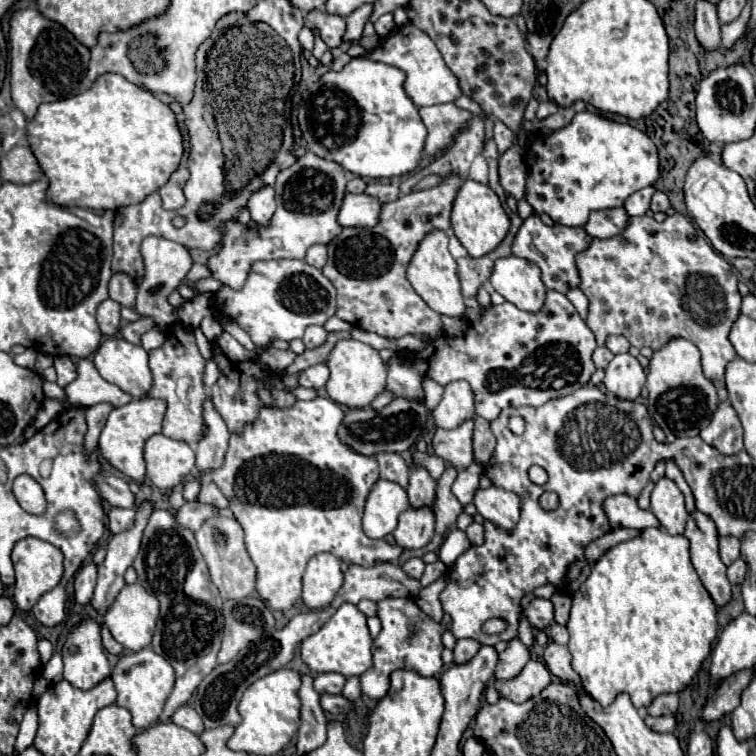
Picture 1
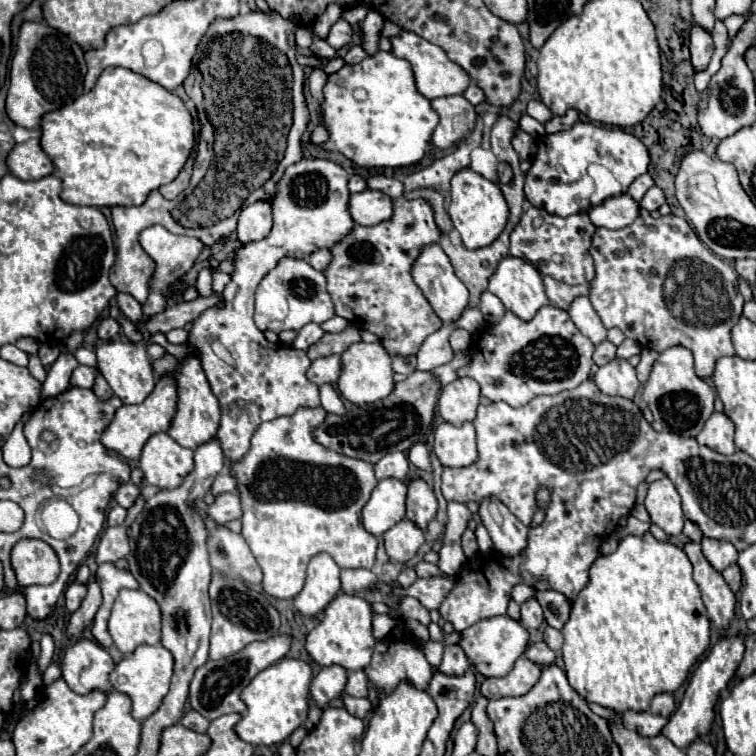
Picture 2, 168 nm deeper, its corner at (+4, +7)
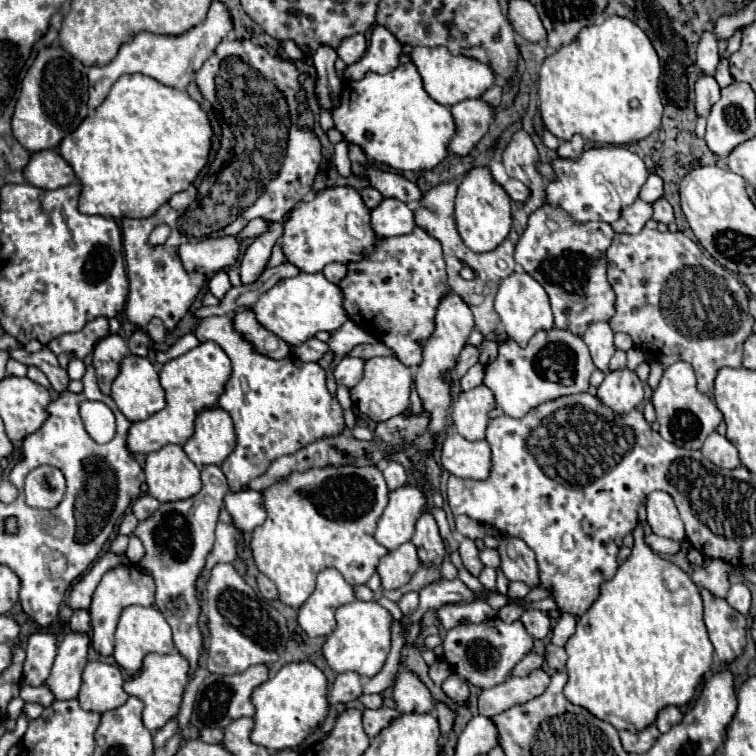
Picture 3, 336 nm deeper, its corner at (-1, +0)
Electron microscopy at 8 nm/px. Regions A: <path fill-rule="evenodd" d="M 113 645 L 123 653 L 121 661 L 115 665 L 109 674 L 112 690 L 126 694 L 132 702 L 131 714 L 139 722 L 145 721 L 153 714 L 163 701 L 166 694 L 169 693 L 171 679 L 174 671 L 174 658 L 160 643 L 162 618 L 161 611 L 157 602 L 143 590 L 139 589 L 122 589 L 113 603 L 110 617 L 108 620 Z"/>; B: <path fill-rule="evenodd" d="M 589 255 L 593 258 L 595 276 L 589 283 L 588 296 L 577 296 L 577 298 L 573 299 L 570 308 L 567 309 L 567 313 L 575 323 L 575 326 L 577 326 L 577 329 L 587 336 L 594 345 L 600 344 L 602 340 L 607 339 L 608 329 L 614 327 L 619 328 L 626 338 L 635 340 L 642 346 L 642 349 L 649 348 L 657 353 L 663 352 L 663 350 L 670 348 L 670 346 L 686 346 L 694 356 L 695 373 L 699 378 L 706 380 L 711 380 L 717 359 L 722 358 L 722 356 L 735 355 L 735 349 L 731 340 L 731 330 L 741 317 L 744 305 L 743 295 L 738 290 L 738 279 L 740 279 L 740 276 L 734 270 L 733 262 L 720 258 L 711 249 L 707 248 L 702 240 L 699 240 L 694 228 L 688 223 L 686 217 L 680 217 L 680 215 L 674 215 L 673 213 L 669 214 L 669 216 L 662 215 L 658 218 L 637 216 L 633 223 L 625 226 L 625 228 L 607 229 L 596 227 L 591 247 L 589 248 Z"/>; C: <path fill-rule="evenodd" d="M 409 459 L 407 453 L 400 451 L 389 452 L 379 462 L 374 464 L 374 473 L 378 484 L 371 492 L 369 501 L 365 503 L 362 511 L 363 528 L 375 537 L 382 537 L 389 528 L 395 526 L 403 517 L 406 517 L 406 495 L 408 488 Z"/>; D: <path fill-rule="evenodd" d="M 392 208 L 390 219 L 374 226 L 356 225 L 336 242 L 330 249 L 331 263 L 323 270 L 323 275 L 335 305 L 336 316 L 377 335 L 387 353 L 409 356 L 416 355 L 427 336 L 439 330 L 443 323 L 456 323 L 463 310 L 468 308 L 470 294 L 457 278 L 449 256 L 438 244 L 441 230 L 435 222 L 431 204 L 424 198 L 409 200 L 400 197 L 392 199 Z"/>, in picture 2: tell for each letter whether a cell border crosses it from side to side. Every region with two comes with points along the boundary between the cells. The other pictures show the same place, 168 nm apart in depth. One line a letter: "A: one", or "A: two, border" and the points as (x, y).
A: two, border (159, 643), (141, 643), (132, 651), (123, 655)
B: two, border (588, 296), (588, 300), (600, 322), (607, 329)
C: two, border (378, 481), (385, 477), (396, 477), (405, 481)
D: two, border (437, 243), (429, 242), (420, 250), (411, 262), (410, 272), (412, 281), (443, 322)

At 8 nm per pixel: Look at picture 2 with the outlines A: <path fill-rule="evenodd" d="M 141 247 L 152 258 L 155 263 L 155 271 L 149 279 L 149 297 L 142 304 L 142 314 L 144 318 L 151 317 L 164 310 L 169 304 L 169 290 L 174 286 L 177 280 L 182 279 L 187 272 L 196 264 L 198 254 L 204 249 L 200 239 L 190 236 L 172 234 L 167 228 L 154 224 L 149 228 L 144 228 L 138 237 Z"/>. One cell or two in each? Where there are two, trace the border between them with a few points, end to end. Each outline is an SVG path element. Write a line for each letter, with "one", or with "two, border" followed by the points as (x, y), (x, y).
A: one

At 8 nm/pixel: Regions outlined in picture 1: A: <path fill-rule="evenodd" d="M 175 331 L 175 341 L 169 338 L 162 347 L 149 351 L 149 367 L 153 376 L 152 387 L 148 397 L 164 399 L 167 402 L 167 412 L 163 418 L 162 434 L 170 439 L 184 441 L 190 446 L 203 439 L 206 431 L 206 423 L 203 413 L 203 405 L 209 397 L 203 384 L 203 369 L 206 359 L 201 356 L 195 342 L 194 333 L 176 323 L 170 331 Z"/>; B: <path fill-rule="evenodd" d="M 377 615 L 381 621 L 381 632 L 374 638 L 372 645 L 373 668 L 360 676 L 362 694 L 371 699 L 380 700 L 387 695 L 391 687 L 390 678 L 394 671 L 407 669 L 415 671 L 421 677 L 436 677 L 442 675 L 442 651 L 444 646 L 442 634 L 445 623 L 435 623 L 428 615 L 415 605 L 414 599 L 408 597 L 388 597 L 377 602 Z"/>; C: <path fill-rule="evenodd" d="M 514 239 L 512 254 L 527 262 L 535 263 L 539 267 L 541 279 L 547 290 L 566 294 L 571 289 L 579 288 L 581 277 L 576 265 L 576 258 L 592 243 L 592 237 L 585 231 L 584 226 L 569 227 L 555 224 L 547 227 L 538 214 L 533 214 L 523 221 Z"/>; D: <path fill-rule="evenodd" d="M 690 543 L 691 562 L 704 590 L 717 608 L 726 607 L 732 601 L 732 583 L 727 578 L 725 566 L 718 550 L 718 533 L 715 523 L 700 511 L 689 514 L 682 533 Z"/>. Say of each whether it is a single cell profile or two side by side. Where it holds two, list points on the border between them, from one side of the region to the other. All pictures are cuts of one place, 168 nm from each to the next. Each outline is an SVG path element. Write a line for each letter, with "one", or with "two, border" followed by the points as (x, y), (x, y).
A: one
B: one
C: one
D: one

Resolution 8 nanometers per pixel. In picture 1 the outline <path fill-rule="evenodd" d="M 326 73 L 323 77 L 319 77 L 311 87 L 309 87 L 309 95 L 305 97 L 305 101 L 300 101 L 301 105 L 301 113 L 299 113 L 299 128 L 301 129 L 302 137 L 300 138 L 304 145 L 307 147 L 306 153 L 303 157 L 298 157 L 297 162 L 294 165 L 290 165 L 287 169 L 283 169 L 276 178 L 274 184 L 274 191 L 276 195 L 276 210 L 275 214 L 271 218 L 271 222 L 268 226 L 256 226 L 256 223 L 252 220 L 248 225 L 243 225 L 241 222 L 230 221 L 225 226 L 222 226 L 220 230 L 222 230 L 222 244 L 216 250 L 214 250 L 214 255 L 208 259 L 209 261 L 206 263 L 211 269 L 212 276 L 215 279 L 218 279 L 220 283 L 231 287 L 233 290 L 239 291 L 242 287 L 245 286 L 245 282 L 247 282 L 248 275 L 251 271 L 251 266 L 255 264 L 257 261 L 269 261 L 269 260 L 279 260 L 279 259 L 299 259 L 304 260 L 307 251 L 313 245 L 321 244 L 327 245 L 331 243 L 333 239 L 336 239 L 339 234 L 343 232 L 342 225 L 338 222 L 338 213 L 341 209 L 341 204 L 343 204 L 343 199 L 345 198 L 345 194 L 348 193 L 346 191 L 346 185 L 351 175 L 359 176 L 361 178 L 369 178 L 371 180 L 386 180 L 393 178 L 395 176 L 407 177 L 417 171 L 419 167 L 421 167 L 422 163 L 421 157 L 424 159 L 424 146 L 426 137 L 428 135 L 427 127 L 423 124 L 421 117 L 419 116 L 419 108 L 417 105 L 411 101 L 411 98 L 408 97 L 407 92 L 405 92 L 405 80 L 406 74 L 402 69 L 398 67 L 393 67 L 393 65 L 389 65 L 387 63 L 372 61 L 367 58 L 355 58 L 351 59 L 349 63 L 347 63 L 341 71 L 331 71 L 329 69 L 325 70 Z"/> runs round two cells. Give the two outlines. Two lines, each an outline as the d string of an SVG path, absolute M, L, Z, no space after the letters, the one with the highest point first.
M355 58L351 59L341 71L331 71L329 69L325 70L326 73L323 77L319 77L311 87L309 87L309 95L305 97L305 101L300 101L301 113L299 113L299 128L301 129L302 137L300 138L308 150L311 150L315 155L327 159L327 161L333 161L339 163L343 169L346 169L351 175L359 176L361 178L369 178L371 180L386 180L393 178L395 176L407 177L417 171L421 167L422 163L421 157L424 159L424 146L426 137L428 135L427 127L423 124L421 117L419 116L419 108L417 105L411 101L408 97L407 92L405 92L405 80L406 74L402 69L398 67L393 67L387 63L372 61L367 58Z
M311 150L298 157L294 165L283 169L276 178L274 191L276 210L268 226L256 226L252 220L248 225L230 221L222 226L222 244L206 263L212 276L220 283L239 291L245 286L251 266L257 261L279 259L304 260L313 245L327 245L343 232L338 222L338 213L343 204L346 185L351 174L339 163L327 161Z

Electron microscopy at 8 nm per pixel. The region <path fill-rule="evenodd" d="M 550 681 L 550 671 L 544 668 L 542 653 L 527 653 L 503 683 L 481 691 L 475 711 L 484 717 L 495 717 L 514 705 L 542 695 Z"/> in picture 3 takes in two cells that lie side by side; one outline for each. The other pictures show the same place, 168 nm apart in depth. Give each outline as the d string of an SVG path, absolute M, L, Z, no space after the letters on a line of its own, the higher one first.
M531 652L521 659L518 664L512 669L510 676L525 677L535 669L541 669L544 667L544 656L542 653Z
M544 667L525 677L509 676L503 683L481 691L475 711L484 717L495 717L514 705L527 703L542 695L550 681L550 671Z

